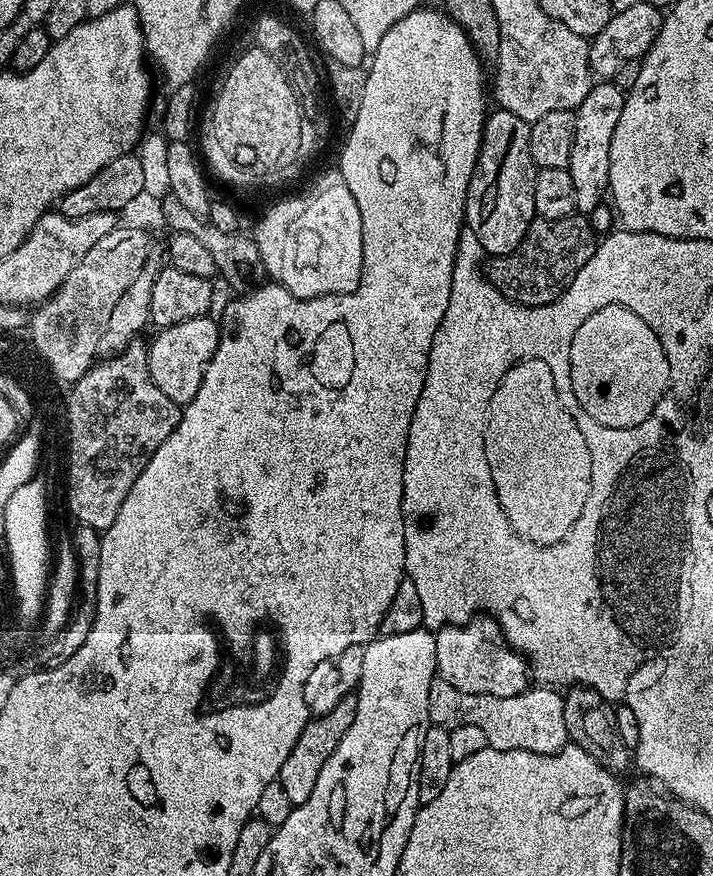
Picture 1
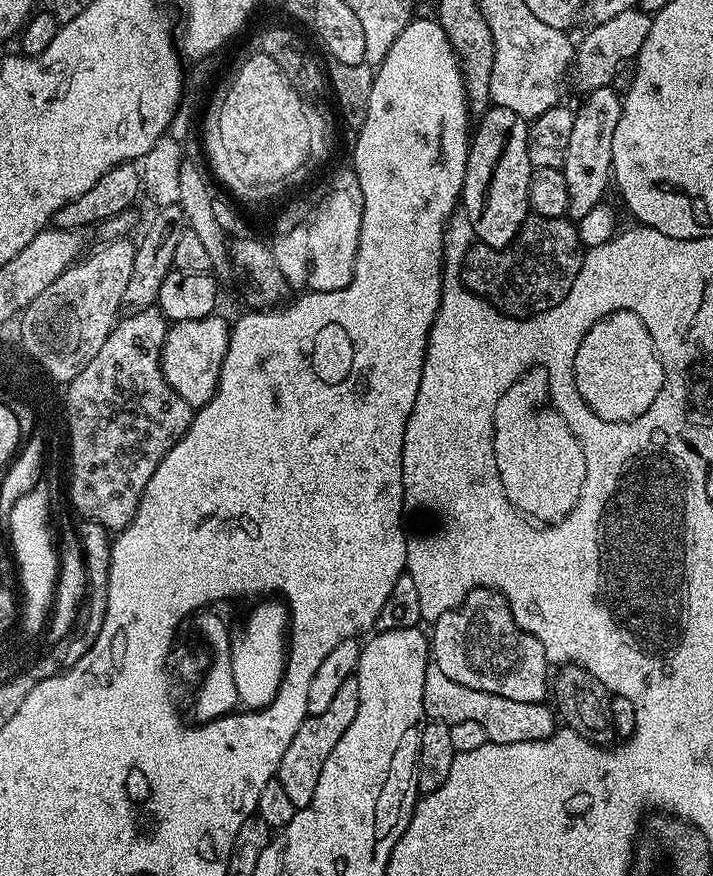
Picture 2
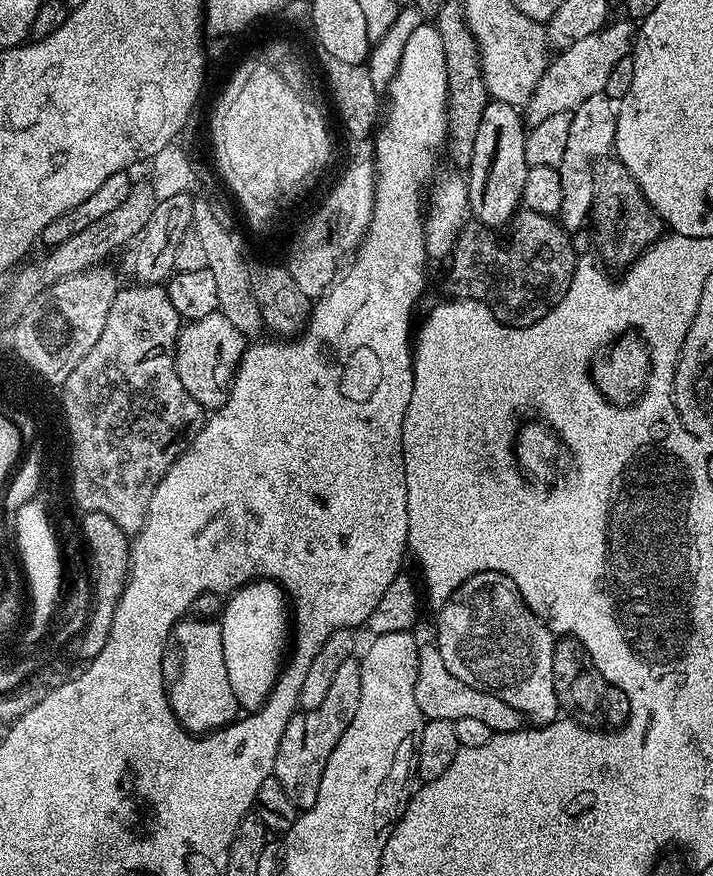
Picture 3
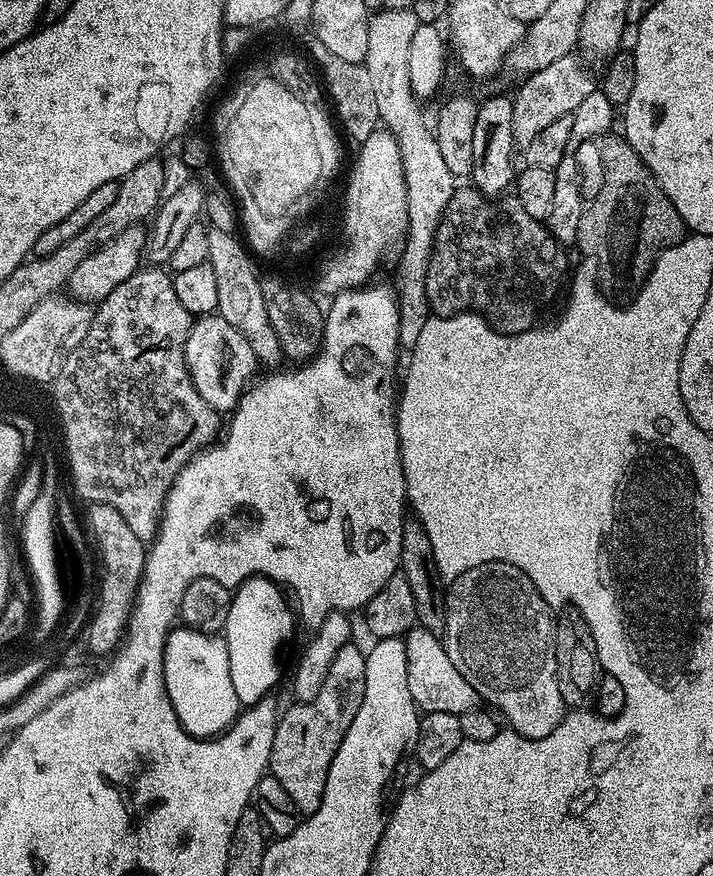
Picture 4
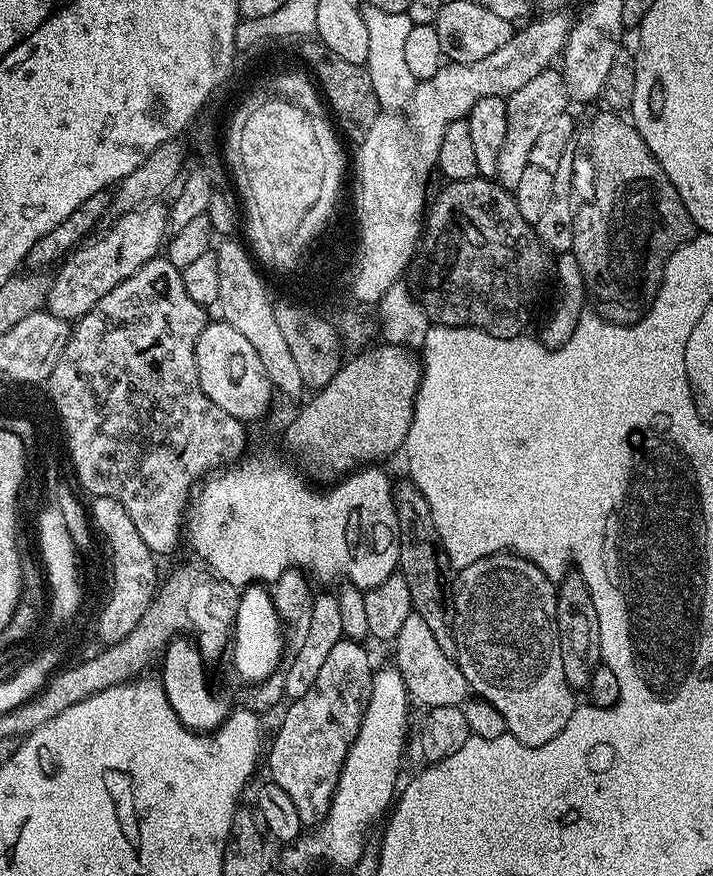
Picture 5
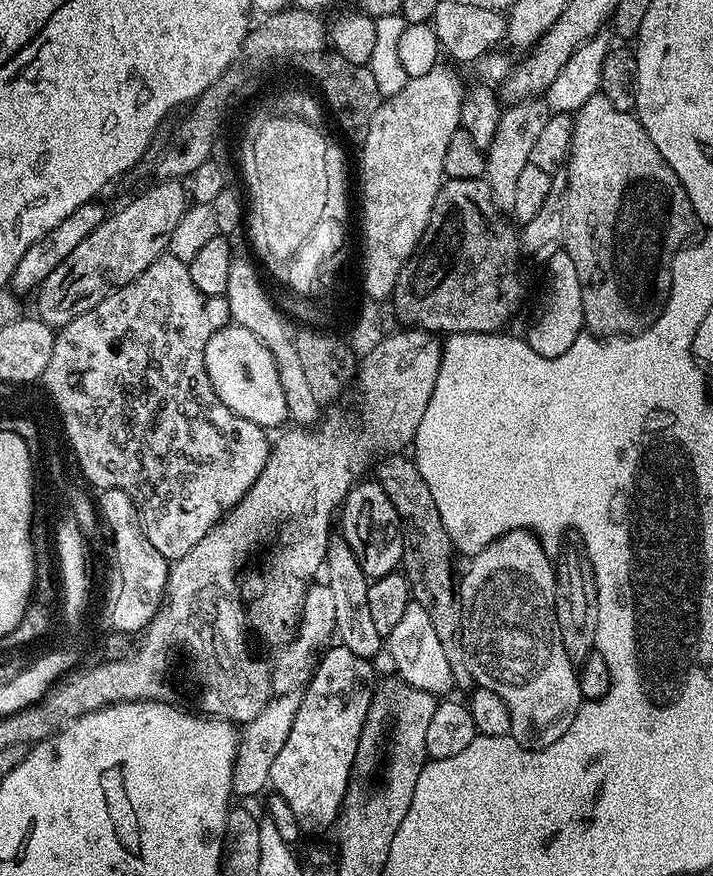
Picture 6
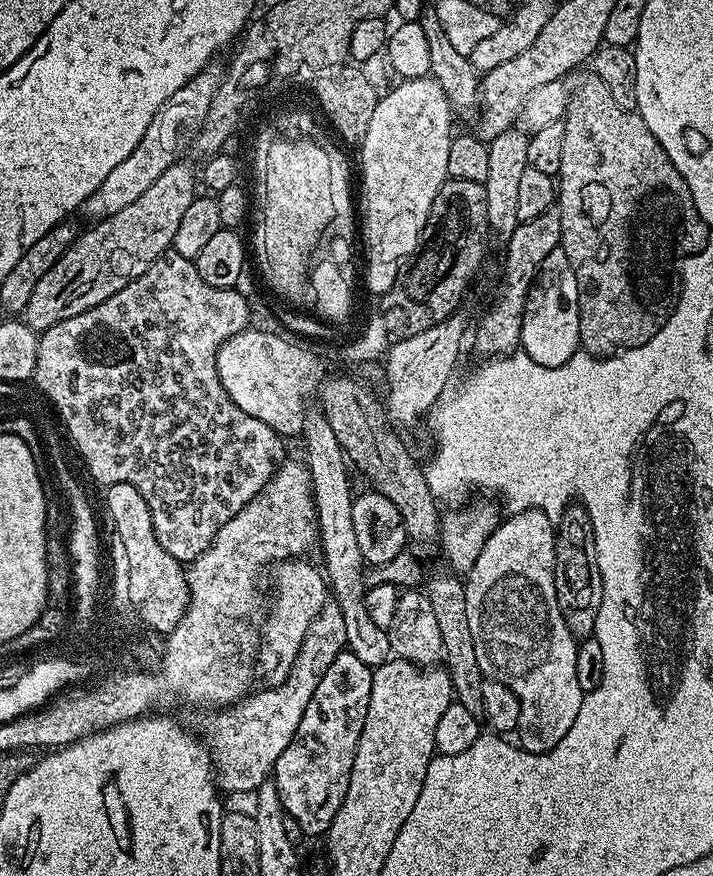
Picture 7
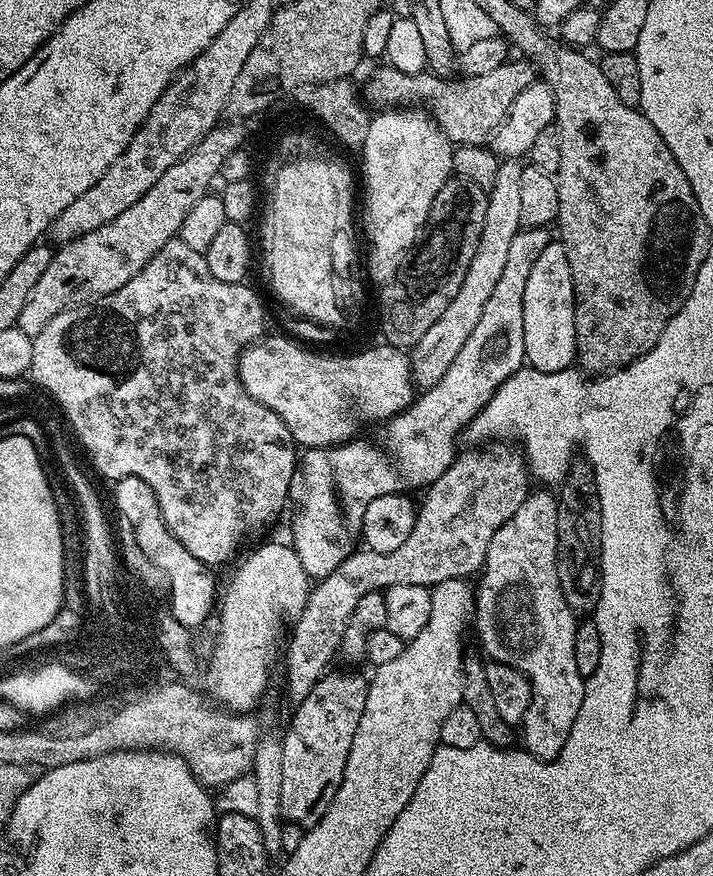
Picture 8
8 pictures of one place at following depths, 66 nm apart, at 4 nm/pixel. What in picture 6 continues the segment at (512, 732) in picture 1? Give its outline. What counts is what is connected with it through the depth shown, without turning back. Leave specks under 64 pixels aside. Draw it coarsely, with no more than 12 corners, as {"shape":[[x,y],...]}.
{"shape":[[426,606],[387,629],[395,675],[437,698],[453,691]]}

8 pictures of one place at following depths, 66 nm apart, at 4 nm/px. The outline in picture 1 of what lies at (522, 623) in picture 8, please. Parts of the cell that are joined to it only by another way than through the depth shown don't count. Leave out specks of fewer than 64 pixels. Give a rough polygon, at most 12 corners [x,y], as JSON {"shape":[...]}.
{"shape":[[495,618],[435,633],[439,679],[510,698],[530,687]]}

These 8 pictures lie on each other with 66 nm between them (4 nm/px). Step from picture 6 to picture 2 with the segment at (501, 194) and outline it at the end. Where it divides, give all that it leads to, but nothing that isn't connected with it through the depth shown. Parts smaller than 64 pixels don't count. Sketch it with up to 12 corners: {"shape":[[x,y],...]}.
{"shape":[[639,7],[589,27],[571,79],[587,94],[635,61],[652,16]]}

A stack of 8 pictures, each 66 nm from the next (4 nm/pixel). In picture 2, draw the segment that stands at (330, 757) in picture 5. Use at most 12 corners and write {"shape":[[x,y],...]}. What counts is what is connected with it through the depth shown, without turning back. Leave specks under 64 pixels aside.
{"shape":[[358,682],[298,726],[275,779],[308,808],[326,758],[358,714]]}

